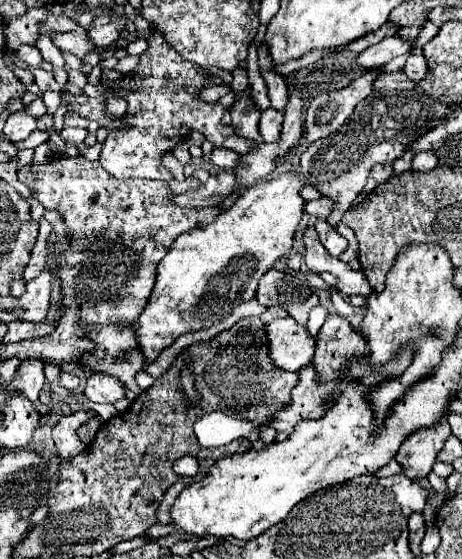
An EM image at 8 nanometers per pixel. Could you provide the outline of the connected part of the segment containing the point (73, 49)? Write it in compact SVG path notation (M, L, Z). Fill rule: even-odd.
M78 26L77 31L71 31L71 33L63 33L63 35L53 35L51 37L53 43L61 49L61 51L67 51L79 59L87 57L89 53L93 53L97 49L97 45L89 39L87 31L84 28Z

